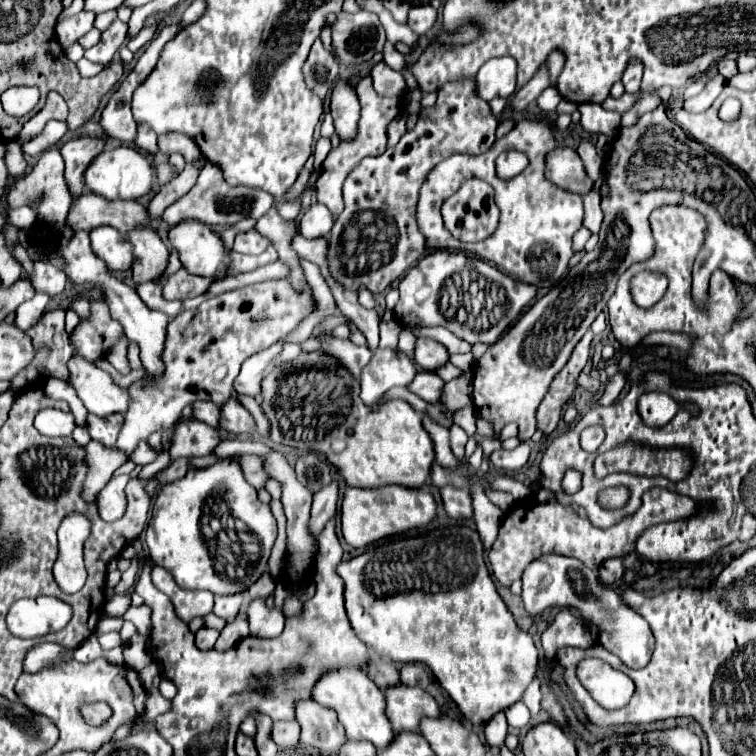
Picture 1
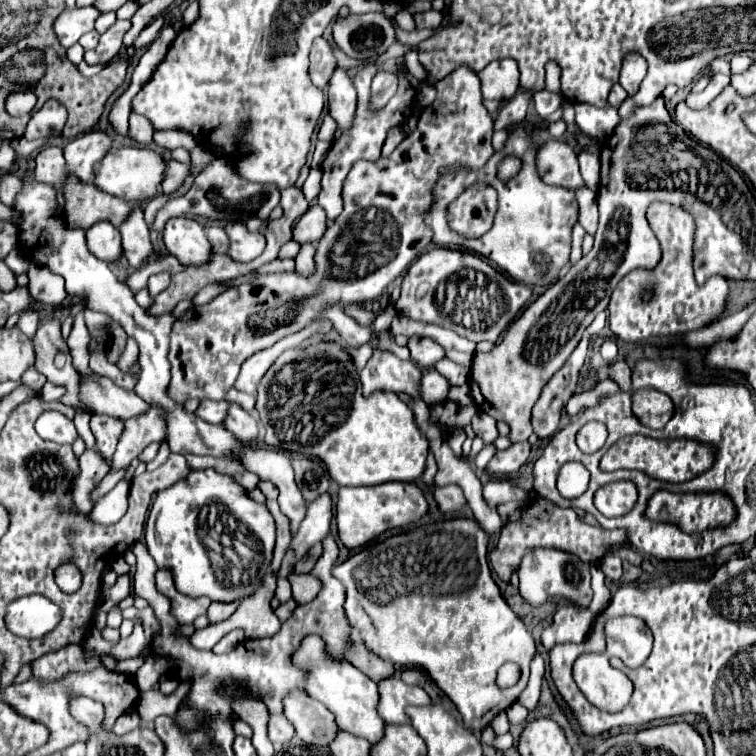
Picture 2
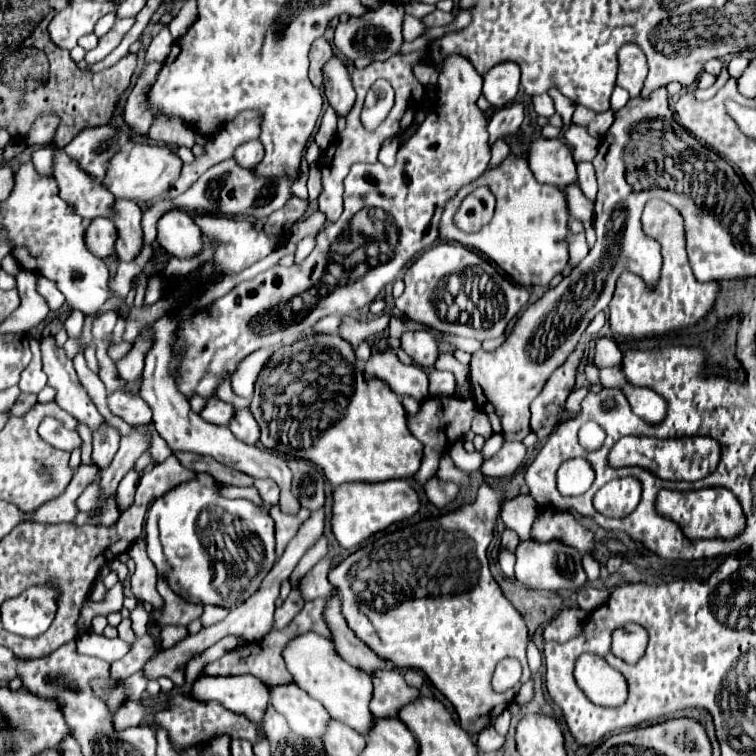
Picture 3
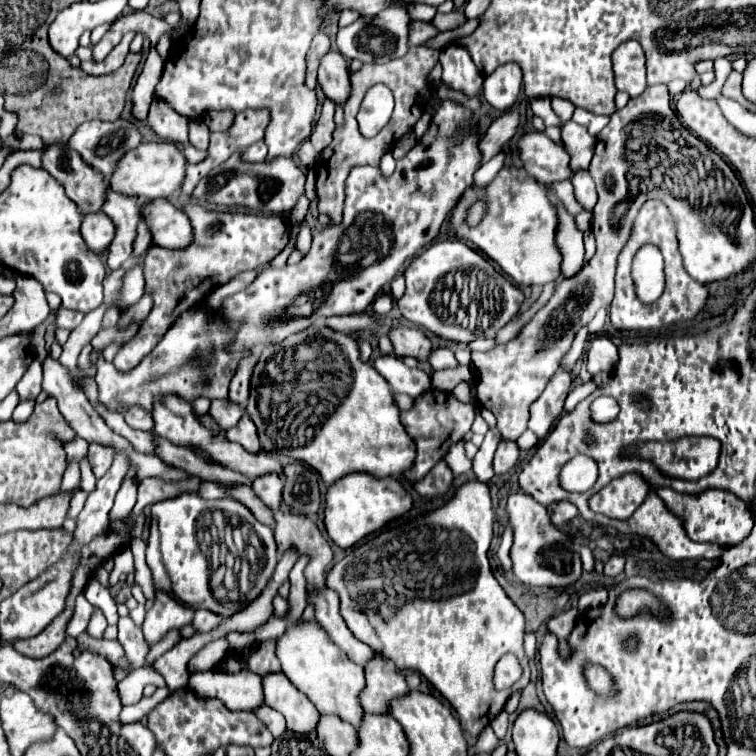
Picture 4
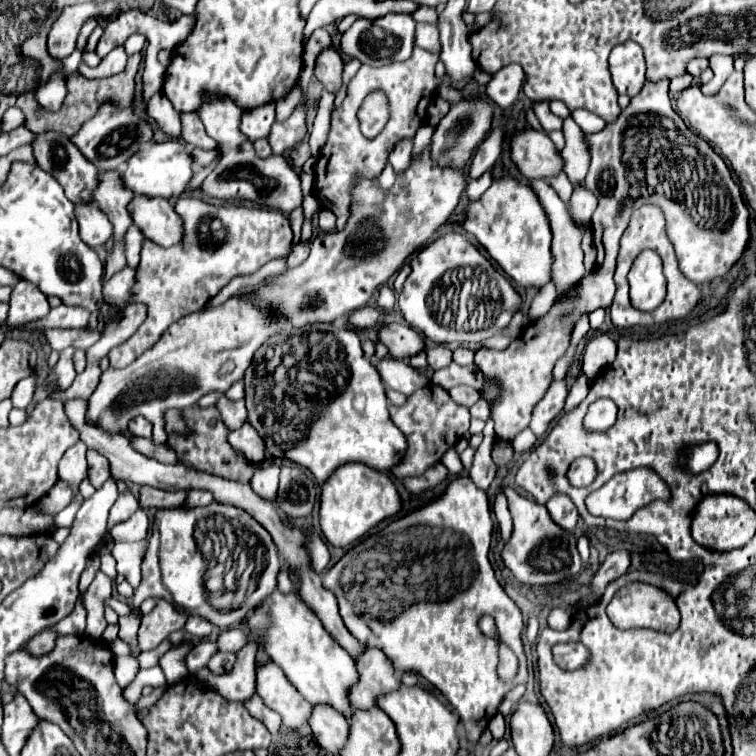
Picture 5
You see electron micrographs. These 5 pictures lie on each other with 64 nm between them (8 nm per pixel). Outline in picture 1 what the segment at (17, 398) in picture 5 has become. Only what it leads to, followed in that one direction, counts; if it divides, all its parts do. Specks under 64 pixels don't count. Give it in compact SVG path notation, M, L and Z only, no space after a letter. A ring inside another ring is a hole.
M38 293L31 300L22 303L15 312L15 326L24 331L33 327L44 313L49 300L47 294Z

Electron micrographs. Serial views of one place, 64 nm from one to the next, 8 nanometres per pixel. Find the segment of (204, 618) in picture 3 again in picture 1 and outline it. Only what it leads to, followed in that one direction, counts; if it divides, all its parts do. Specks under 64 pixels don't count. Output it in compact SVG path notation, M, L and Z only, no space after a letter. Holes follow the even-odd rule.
M244 594L224 596L224 598L218 596L218 598L214 600L214 608L212 608L212 612L214 612L218 618L224 618L224 620L230 622L230 620L236 618L236 614L238 614L242 602L244 602Z

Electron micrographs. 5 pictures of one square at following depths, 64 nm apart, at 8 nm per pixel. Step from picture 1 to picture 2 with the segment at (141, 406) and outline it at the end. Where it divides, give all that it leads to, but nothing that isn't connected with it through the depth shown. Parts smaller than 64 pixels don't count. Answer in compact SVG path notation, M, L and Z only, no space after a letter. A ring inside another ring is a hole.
M468 66L454 68L454 72L450 72L450 74L448 74L444 80L438 80L438 82L436 82L436 90L438 90L438 96L436 96L436 99L432 105L426 108L422 114L420 114L418 128L416 128L412 134L408 134L408 138L404 138L404 140L400 142L400 146L398 146L398 148L396 148L396 150L390 154L390 158L378 158L376 162L366 162L366 160L362 160L362 162L356 162L356 164L352 166L350 174L348 174L348 176L346 176L346 180L344 180L344 192L342 192L342 198L344 198L344 212L342 212L342 214L340 214L340 216L338 216L338 218L332 222L332 226L328 226L328 228L326 228L324 236L320 238L320 242L318 242L318 248L316 248L316 254L314 254L314 264L316 264L316 268L314 268L314 272L312 272L310 276L300 276L296 270L292 270L292 272L280 272L280 274L260 274L260 276L256 276L256 280L254 280L254 282L246 282L246 284L240 284L240 286L236 286L236 288L230 288L230 290L222 292L220 296L216 296L212 302L208 302L208 304L204 304L204 306L196 306L196 308L188 310L188 312L186 312L182 318L178 318L178 320L176 320L176 324L174 324L174 328L172 328L170 354L168 354L168 356L170 356L170 364L172 364L172 380L170 380L170 390L168 390L168 392L172 392L172 398L174 398L174 400L180 400L180 402L186 402L188 398L200 398L200 400L206 400L206 398L210 398L210 400L222 400L222 398L224 398L224 394L226 394L226 390L234 386L234 380L236 380L236 376L238 376L238 372L240 372L240 366L242 366L242 362L244 362L246 358L250 358L254 352L258 352L258 350L264 350L264 348L268 348L268 346L276 344L280 338L284 338L284 336L288 336L288 334L294 334L294 332L298 332L298 330L306 328L306 326L308 326L308 324L312 324L312 322L314 322L318 316L320 316L320 312L322 312L324 308L328 308L328 306L334 306L334 304L338 304L338 306L342 306L342 308L344 308L344 306L348 306L348 304L364 304L364 302L372 302L372 300L376 300L376 298L378 298L378 296L380 296L380 294L386 290L386 286L388 286L388 284L392 284L392 282L394 282L394 280L396 280L396 278L398 278L398 276L400 276L400 274L402 274L402 272L404 272L404 270L406 270L406 268L408 268L408 266L410 266L410 264L412 264L412 262L414 262L414 260L416 260L420 254L422 254L422 252L426 252L426 248L428 248L428 246L430 246L430 242L432 242L432 230L426 226L424 218L426 218L426 214L432 210L432 206L436 204L434 186L436 186L436 182L442 178L442 170L446 168L446 170L450 170L450 172L454 172L454 174L458 174L458 172L478 172L478 170L482 170L482 168L484 168L484 164L488 164L490 156L494 154L494 150L492 150L492 146L490 146L492 132L494 132L494 130L492 130L492 118L490 118L490 114L486 112L486 108L482 106L482 94L480 94L480 78L478 78L478 74L476 74L476 72L472 72L472 68L468 68ZM368 208L378 208L382 214L388 214L388 216L390 216L390 220L394 220L394 222L384 222L384 218L380 220L380 218L378 218L378 216L380 216L380 212L378 212L378 210L372 210L372 212L370 212ZM150 408L146 416L124 422L120 444L114 458L110 460L110 474L128 468L148 444L160 440L164 440L164 420L160 420L160 412L156 412L156 408Z

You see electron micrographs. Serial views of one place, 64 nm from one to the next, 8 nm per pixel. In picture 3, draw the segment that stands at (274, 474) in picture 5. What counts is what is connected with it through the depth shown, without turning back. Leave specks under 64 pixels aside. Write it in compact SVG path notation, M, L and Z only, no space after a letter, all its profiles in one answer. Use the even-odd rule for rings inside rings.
M268 478L256 480L254 488L260 492L266 506L276 506L280 502L280 486L274 480L268 480Z

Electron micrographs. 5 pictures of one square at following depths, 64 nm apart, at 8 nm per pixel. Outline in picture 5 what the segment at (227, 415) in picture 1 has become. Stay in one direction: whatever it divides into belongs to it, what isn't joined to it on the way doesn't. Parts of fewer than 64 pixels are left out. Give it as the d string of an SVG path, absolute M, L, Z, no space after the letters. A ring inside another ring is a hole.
M248 422L244 424L244 428L238 428L238 430L230 432L228 442L234 450L240 450L254 464L260 464L260 462L266 460L264 440L258 436L258 432Z

